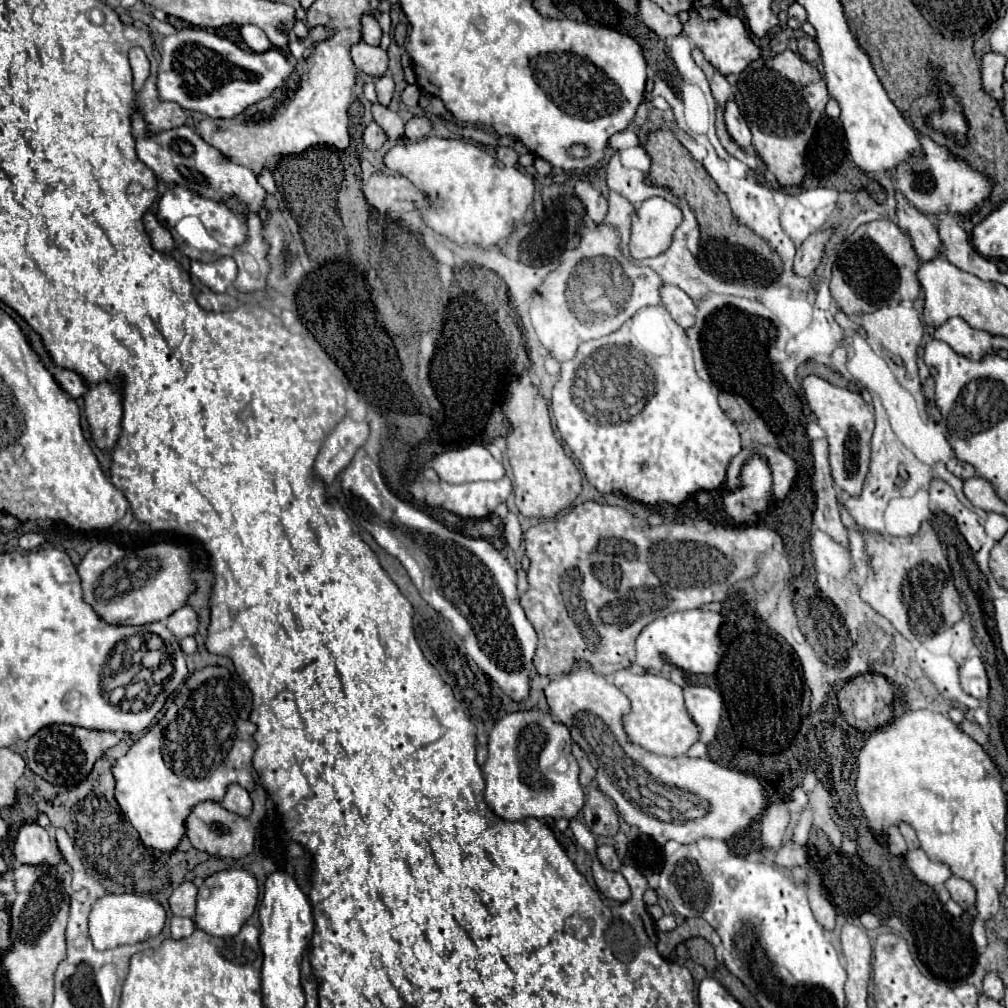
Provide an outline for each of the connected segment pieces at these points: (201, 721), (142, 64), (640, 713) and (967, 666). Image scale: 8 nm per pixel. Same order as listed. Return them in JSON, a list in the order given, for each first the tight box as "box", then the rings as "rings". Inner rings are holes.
[{"box":[113,666,255,854],"rings":[[[205,666],[203,670],[193,672],[177,690],[173,702],[169,704],[163,718],[153,724],[129,750],[123,758],[117,758],[113,764],[115,776],[115,800],[125,816],[125,820],[139,832],[141,842],[147,848],[161,850],[171,854],[181,838],[185,838],[187,828],[185,820],[191,810],[205,800],[221,802],[229,784],[241,784],[245,790],[253,790],[253,752],[255,752],[255,724],[249,720],[245,710],[247,698],[245,692],[231,678],[229,670],[223,666]]]},{"box":[129,48,149,92],"rings":[[[133,48],[129,52],[129,60],[131,60],[131,68],[133,68],[133,88],[135,88],[135,92],[141,92],[141,86],[145,84],[145,80],[149,76],[149,60],[147,60],[143,48]]]},{"box":[613,670,701,756],"rings":[[[619,670],[613,676],[613,684],[631,700],[631,714],[625,716],[625,732],[629,738],[649,752],[663,756],[683,756],[699,740],[701,728],[689,716],[683,700],[683,688],[661,674],[633,674]]]},{"box":[959,658,989,700],"rings":[[[981,658],[965,660],[959,668],[959,676],[961,676],[961,686],[967,694],[975,696],[977,700],[987,698],[989,680],[987,680],[987,672],[985,672],[985,666],[983,666]]]}]

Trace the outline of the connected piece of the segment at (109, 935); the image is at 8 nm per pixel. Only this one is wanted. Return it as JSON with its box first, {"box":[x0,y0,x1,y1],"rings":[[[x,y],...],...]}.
{"box":[89,894,167,950],"rings":[[[107,894],[101,900],[95,902],[89,914],[89,936],[93,940],[93,946],[97,950],[115,948],[121,944],[135,944],[145,942],[149,938],[155,938],[161,934],[165,926],[167,914],[165,908],[143,894]]]}

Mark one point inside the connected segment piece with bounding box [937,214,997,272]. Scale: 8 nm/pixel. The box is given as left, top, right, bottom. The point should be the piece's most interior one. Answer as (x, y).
(956, 245)

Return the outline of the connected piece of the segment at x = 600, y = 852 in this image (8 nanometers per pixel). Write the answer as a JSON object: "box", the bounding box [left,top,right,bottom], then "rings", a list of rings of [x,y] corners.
{"box":[597,846,621,872],"rings":[[[599,846],[597,848],[597,860],[603,864],[605,870],[609,872],[619,872],[619,866],[621,866],[621,860],[615,852],[613,846]]]}

